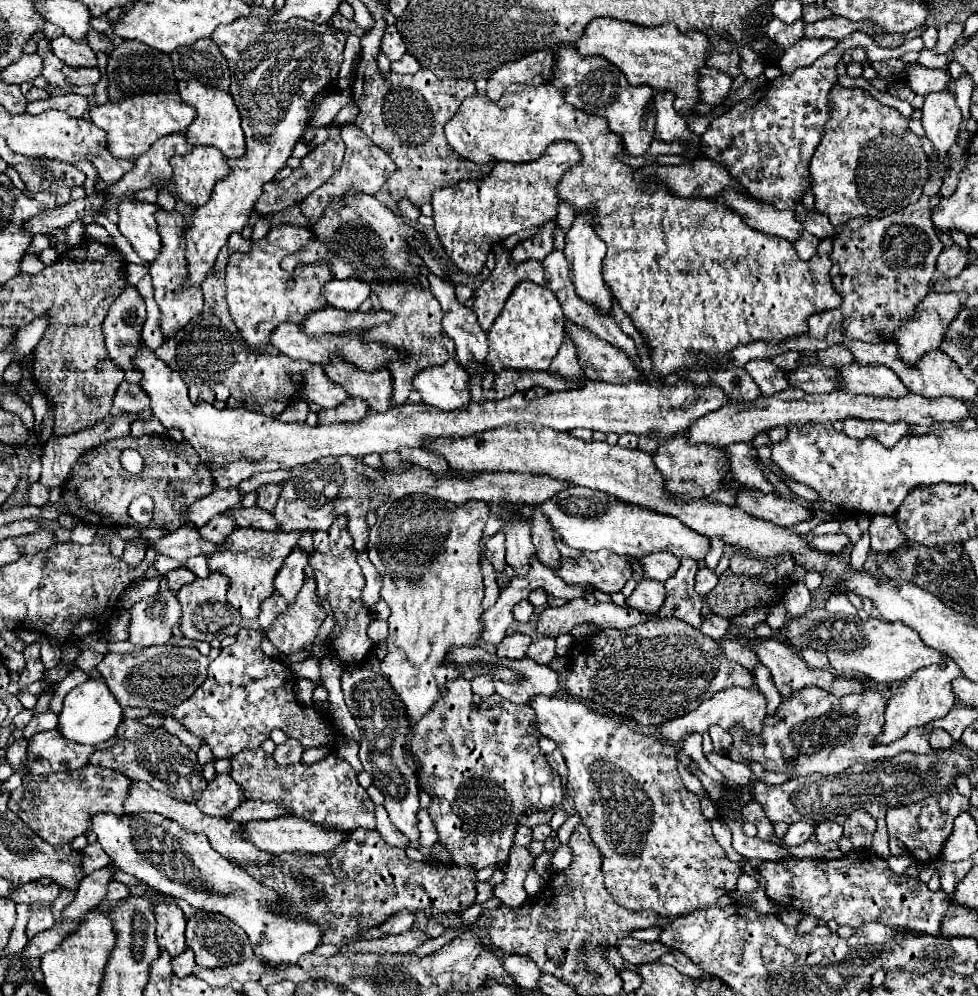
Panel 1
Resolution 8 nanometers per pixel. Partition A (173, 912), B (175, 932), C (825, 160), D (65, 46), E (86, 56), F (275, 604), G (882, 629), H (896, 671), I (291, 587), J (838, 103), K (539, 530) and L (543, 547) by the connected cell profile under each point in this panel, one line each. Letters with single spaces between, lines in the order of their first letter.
A B
C J
D E
F
G H
I
K L

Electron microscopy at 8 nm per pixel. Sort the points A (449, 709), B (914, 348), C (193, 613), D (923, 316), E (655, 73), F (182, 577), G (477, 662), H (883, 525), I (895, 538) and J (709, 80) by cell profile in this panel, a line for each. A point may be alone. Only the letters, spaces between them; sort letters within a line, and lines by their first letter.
A
B D
C
E
F
G
H I
J

